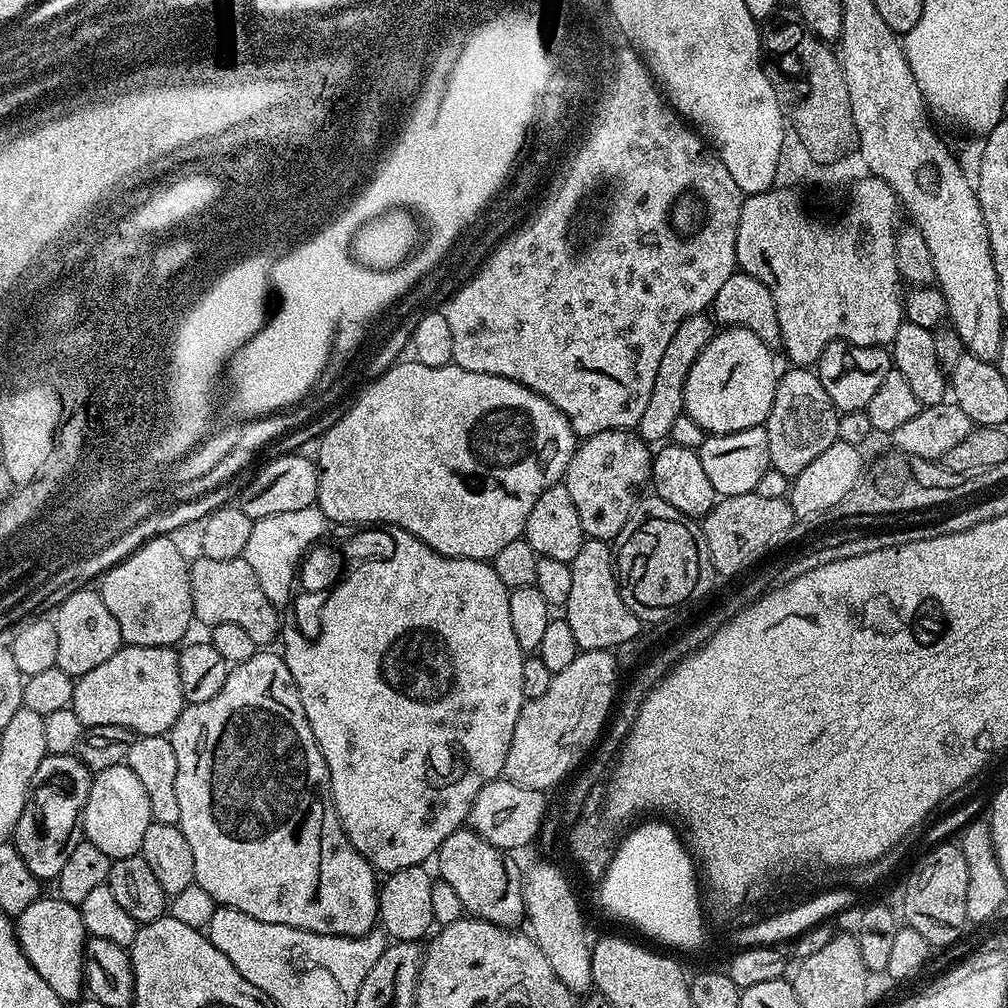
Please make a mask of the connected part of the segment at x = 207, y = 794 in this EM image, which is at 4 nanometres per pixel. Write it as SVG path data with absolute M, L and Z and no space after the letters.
M257 650L250 658L246 658L246 662L235 665L235 667L229 671L226 682L222 682L222 690L218 690L218 694L214 694L214 698L210 698L206 702L198 702L197 704L188 704L185 706L185 708L180 711L180 717L174 722L174 726L170 729L170 739L174 746L176 761L178 761L178 782L176 785L178 786L179 826L182 830L182 834L186 834L186 842L190 846L190 851L194 854L194 882L202 890L206 890L206 894L210 894L210 898L214 898L217 905L233 908L234 910L242 910L242 914L250 914L250 918L258 918L258 922L274 922L282 926L294 926L298 930L306 930L314 934L326 934L327 936L361 936L362 934L373 931L378 924L378 909L380 907L378 873L376 869L369 864L366 858L362 858L362 854L358 854L358 850L354 850L350 838L346 838L346 834L342 830L340 820L336 816L336 808L332 805L332 788L328 784L326 758L322 758L322 750L314 738L314 730L310 730L310 722L306 718L306 710L302 710L302 698L298 694L298 686L294 682L290 670L286 666L283 655L276 653L275 656L274 653L268 651L272 650Z

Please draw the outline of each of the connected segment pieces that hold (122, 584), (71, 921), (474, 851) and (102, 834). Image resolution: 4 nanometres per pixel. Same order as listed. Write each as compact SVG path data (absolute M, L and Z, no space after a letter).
M169 535L147 540L137 552L130 554L122 563L115 564L110 571L99 577L98 591L102 602L106 602L106 610L114 614L114 622L118 622L120 639L125 645L172 648L185 639L183 636L187 634L188 627L194 624L190 561L183 556L182 550L174 546Z
M41 898L30 906L26 906L26 910L22 910L22 914L15 917L14 927L18 942L30 962L30 966L34 966L34 970L38 970L38 974L42 974L42 979L46 981L46 986L50 986L50 990L54 990L54 994L58 994L60 1000L65 1002L71 1002L71 1000L73 1002L79 1001L85 991L84 941L86 939L79 907L59 898L53 898L53 900Z
M459 828L436 851L434 864L440 867L439 879L454 889L458 900L462 902L465 913L477 920L485 920L503 928L515 929L516 924L525 919L524 878L522 868L511 860L509 853L495 848L486 838L482 838L471 828Z
M127 763L110 766L93 775L90 794L82 813L83 839L94 842L102 854L113 860L121 860L139 853L146 826L152 822L150 798L146 798L142 781L135 776L134 770L128 768Z

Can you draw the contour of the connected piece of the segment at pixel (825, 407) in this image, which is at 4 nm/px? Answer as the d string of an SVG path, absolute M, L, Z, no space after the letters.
M804 366L789 367L789 372L779 377L774 390L774 402L770 414L764 421L768 443L768 463L774 470L782 470L789 478L795 478L826 450L826 446L840 439L838 422L841 413L834 406L826 386L822 386L819 375Z

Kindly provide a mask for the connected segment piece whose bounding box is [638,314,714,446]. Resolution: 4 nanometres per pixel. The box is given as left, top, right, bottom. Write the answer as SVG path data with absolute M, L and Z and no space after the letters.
M708 314L687 316L678 326L678 330L674 330L674 338L670 338L670 343L666 345L666 350L662 353L662 362L658 362L654 390L650 390L650 402L646 402L646 411L643 412L638 425L638 435L649 446L659 445L669 439L674 418L678 418L684 412L684 387L690 374L690 366L694 366L698 354L702 354L704 347L712 341L713 335L714 320Z

